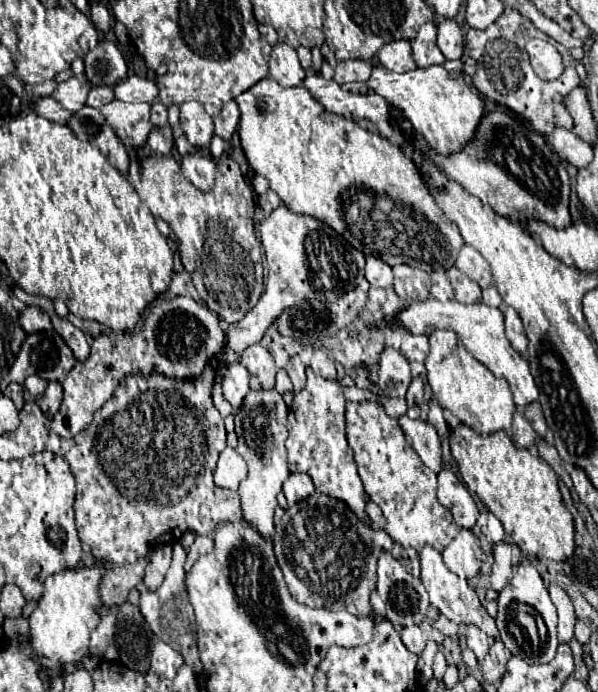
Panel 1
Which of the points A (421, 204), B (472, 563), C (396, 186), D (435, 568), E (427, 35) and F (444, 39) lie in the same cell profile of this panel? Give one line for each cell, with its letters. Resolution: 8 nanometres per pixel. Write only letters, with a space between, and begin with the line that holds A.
A C
B
D
E
F

